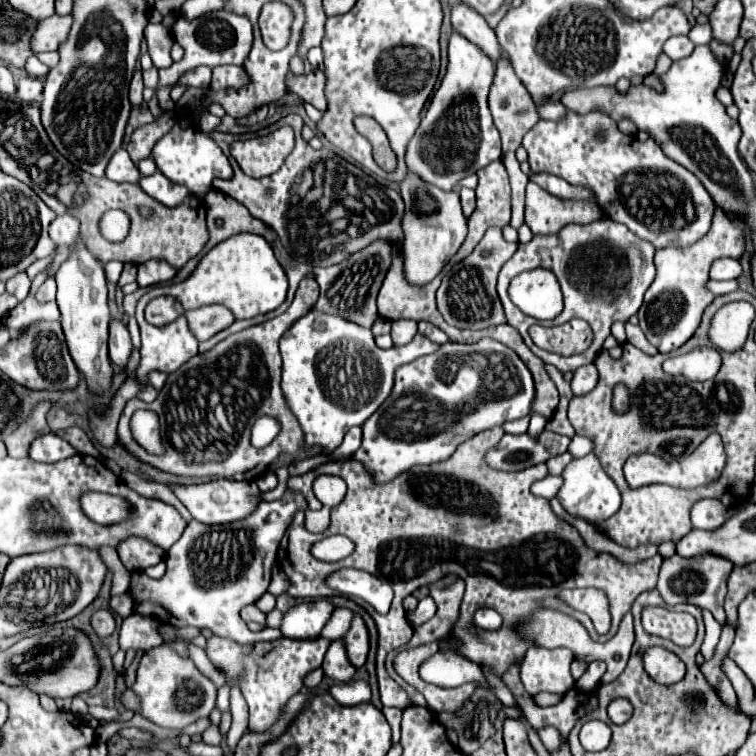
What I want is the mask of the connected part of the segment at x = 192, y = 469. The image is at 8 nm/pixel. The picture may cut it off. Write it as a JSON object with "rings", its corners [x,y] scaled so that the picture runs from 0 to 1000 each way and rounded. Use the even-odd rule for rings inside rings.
{"rings":[[[403,366],[396,374],[385,406],[374,417],[356,422],[345,430],[335,430],[320,438],[320,443],[319,440],[313,440],[313,444],[304,443],[287,454],[279,464],[269,470],[258,470],[255,475],[242,480],[239,488],[234,488],[221,499],[218,512],[210,517],[208,528],[200,536],[184,528],[173,528],[163,541],[157,557],[157,567],[155,567],[157,589],[163,589],[165,597],[173,597],[173,604],[184,607],[187,612],[194,612],[226,628],[242,628],[242,631],[276,628],[276,631],[298,631],[311,636],[339,635],[353,624],[361,607],[366,607],[366,602],[377,602],[382,612],[425,602],[426,597],[422,591],[411,591],[409,597],[401,597],[403,591],[401,571],[398,565],[393,565],[393,554],[382,549],[382,538],[377,538],[377,528],[369,512],[372,507],[369,448],[398,417],[405,417],[409,409],[414,409],[421,393],[419,372],[414,366]],[[287,533],[298,538],[306,573],[298,570],[290,560],[279,560],[279,546]],[[181,541],[197,541],[210,549],[213,581],[218,586],[216,604],[205,604],[205,602],[200,604],[189,591],[184,591],[173,581],[171,554]],[[348,549],[364,552],[372,560],[372,573],[352,593],[337,594],[329,586],[332,562],[337,560],[337,554]]]}

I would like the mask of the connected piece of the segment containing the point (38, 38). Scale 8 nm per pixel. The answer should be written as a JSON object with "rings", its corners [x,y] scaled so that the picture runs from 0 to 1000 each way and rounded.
{"rings":[[[70,20],[65,25],[52,28],[52,36],[44,46],[44,67],[75,67],[81,57],[89,54],[91,41],[97,33],[97,22],[81,22],[81,20]]]}

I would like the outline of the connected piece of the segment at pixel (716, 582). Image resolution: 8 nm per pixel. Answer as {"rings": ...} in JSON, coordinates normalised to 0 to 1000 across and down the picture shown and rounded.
{"rings":[[[930,731],[914,739],[906,737],[885,737],[874,747],[872,758],[872,771],[869,779],[874,790],[880,792],[882,800],[896,800],[896,798],[917,798],[922,803],[933,803],[943,811],[943,816],[959,827],[959,808],[956,808],[956,792],[962,784],[962,766],[970,753],[970,745],[962,742],[959,737],[943,734],[943,731]]]}

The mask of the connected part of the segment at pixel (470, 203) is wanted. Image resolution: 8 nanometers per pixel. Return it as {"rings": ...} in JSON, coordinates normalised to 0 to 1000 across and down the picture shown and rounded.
{"rings":[[[607,250],[610,258],[610,271],[612,271],[612,284],[620,287],[628,276],[628,253],[626,250]]]}

